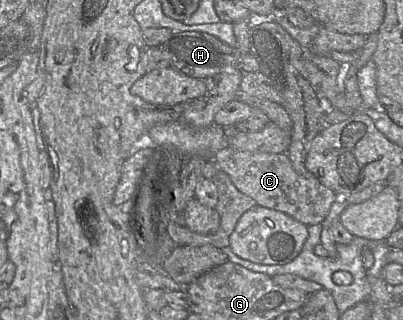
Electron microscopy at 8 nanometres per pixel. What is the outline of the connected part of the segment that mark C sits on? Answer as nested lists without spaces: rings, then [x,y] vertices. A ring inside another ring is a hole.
[[[225,146],[214,155],[214,163],[230,177],[240,192],[251,197],[258,206],[283,212],[306,226],[321,224],[336,199],[337,194],[315,176],[299,175],[287,153],[240,151]]]

